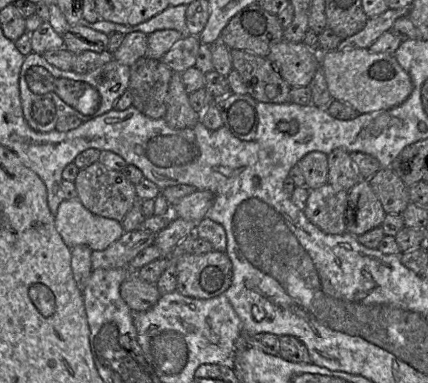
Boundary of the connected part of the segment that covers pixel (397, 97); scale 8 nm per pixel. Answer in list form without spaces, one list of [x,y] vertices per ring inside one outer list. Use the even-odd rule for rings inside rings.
[[[363,48],[335,49],[319,54],[319,67],[332,99],[348,104],[358,114],[391,109],[402,104],[412,93],[412,80],[394,54],[371,53]]]

